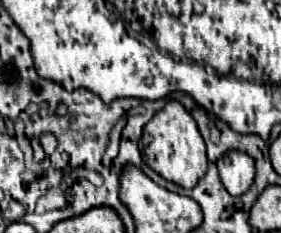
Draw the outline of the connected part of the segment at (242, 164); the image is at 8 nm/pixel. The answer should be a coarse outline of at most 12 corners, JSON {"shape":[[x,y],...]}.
{"shape":[[230,151],[218,161],[226,191],[240,197],[254,183],[254,161]]}

